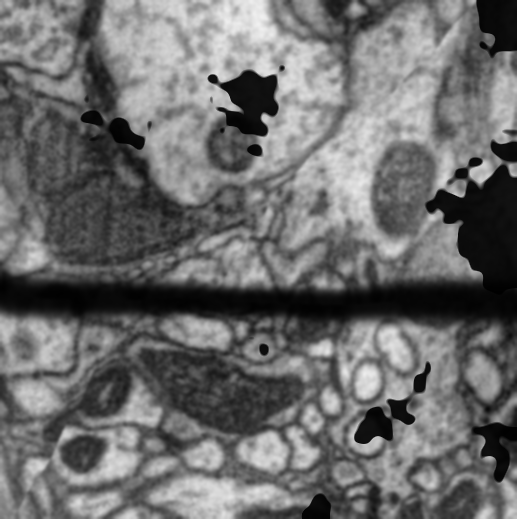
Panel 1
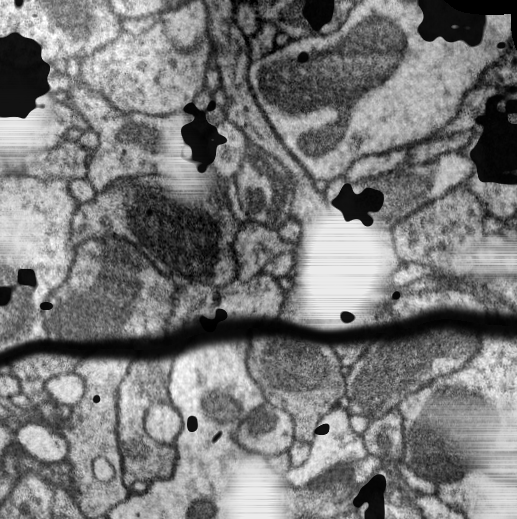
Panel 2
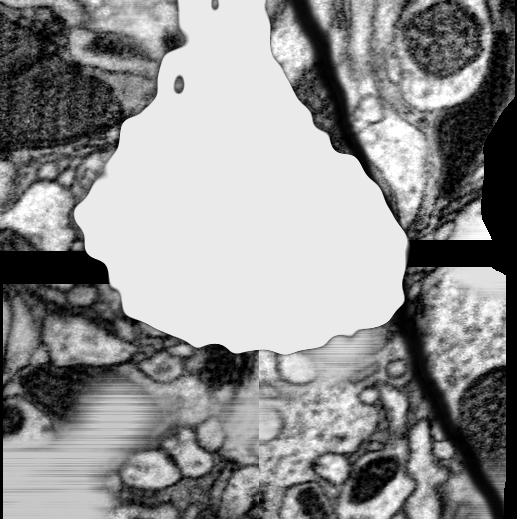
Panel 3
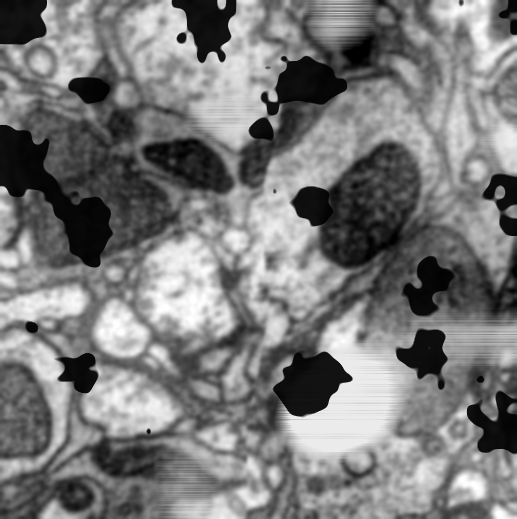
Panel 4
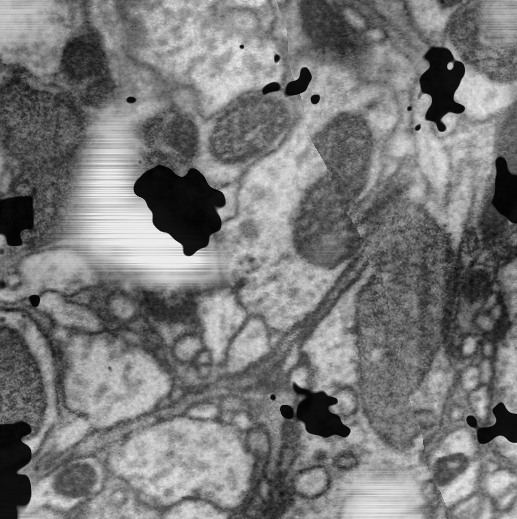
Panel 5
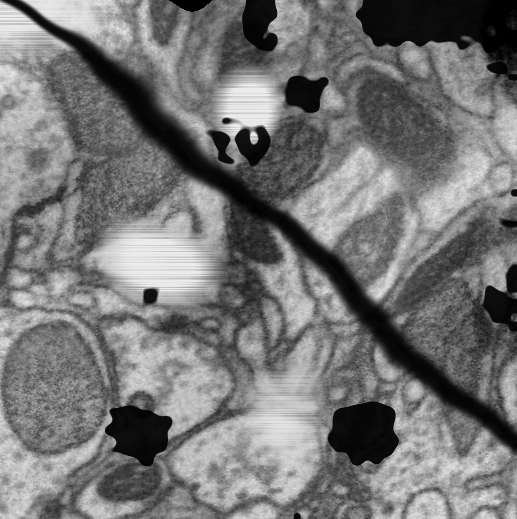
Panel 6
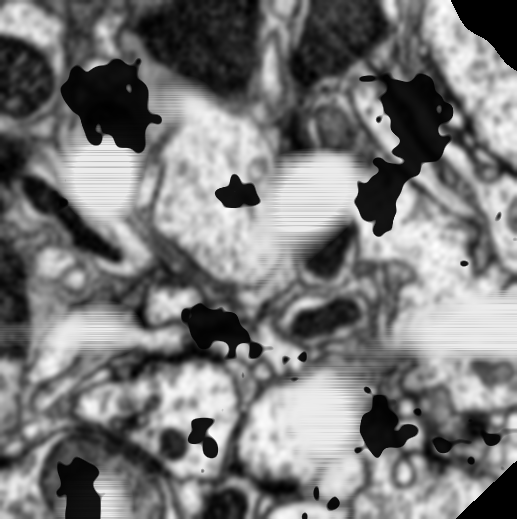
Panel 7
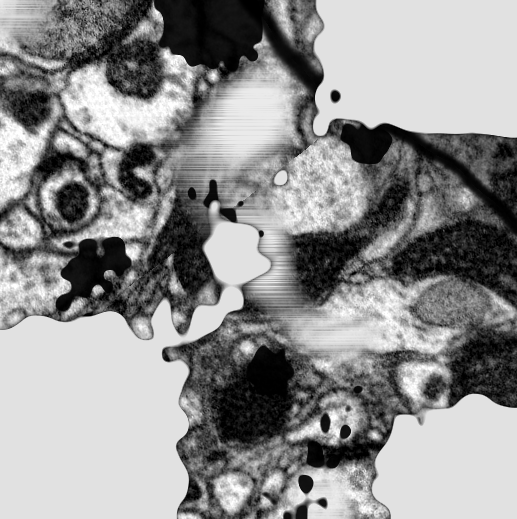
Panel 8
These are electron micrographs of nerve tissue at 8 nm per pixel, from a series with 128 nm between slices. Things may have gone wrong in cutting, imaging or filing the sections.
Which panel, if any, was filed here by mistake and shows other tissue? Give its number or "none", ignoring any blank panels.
2

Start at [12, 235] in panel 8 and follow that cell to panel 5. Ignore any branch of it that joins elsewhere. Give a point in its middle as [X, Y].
[190, 518]

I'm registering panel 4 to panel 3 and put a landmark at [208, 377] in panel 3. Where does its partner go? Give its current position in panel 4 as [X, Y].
[269, 416]

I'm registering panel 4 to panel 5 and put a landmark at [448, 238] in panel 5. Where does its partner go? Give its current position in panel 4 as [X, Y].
[480, 284]

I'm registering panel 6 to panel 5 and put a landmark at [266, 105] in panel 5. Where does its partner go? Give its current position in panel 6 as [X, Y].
[299, 133]

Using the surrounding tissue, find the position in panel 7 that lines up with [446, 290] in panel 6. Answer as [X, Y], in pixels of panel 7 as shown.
[319, 117]

